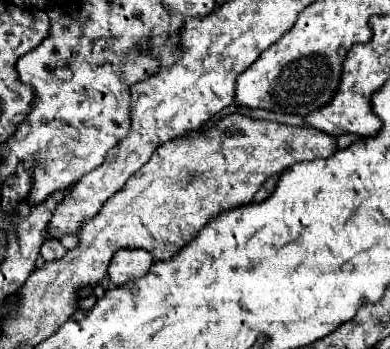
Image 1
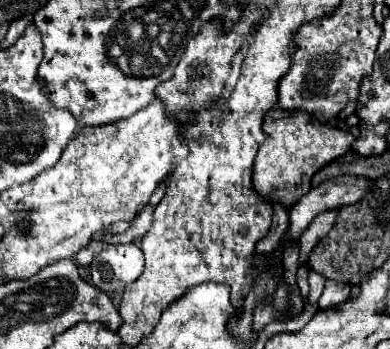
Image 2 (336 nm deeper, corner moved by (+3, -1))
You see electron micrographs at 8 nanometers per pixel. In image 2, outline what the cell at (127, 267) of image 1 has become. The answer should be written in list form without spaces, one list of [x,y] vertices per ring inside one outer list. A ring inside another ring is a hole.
[[[134,243],[106,247],[90,263],[94,287],[106,293],[126,289],[126,285],[134,283],[142,275],[142,269],[142,251]]]

